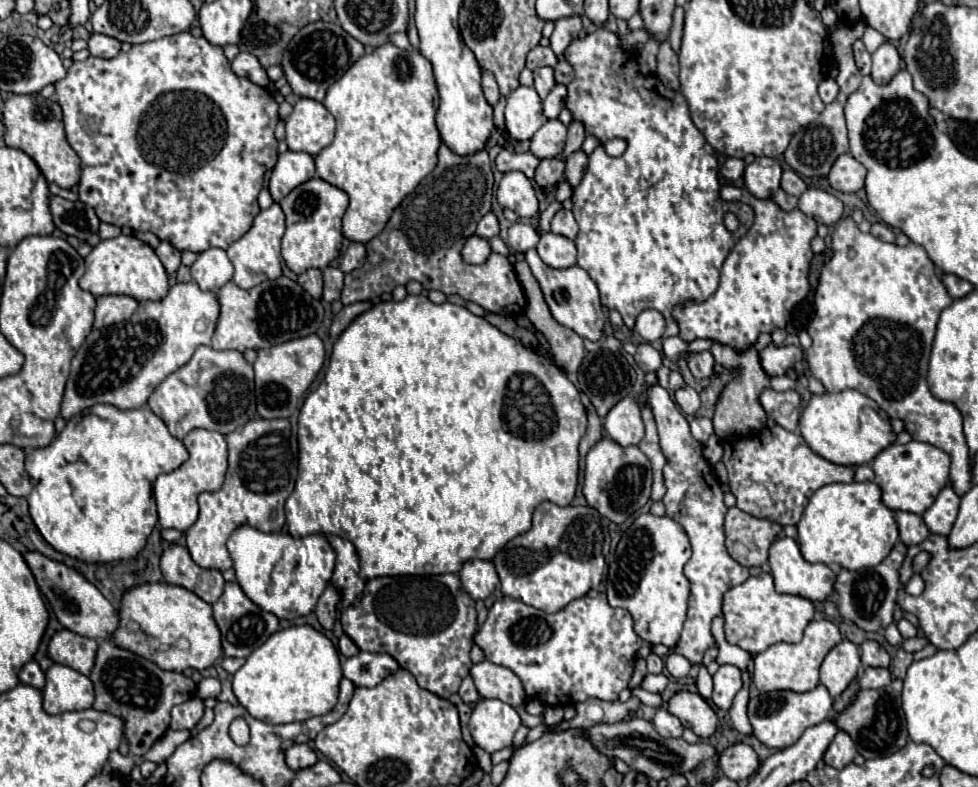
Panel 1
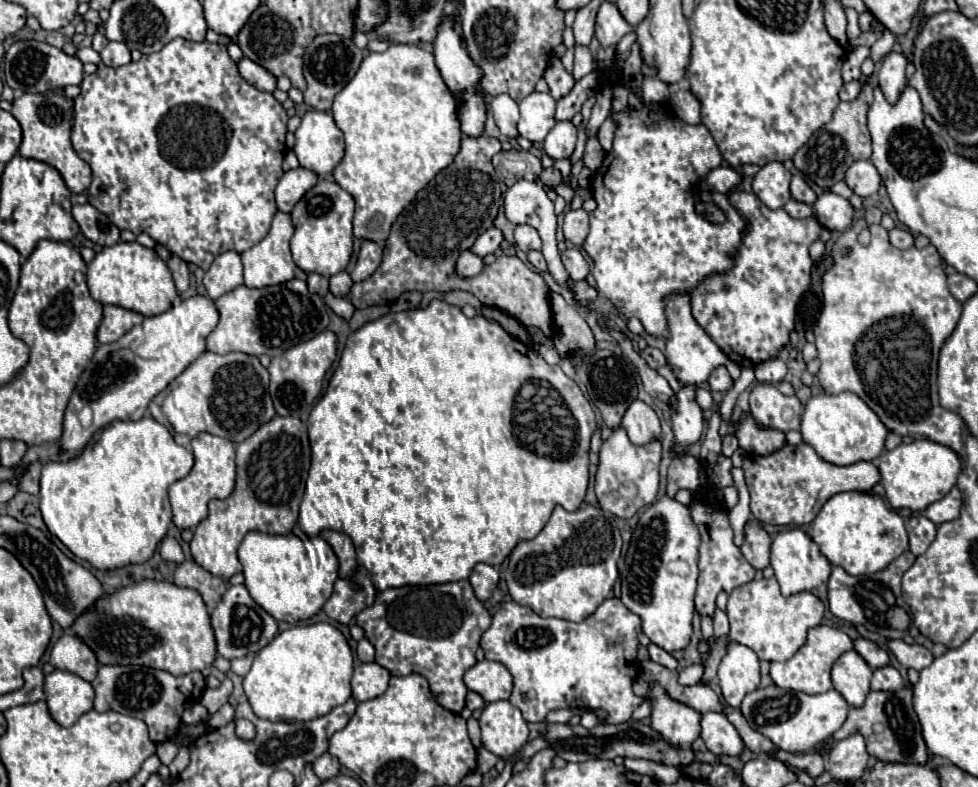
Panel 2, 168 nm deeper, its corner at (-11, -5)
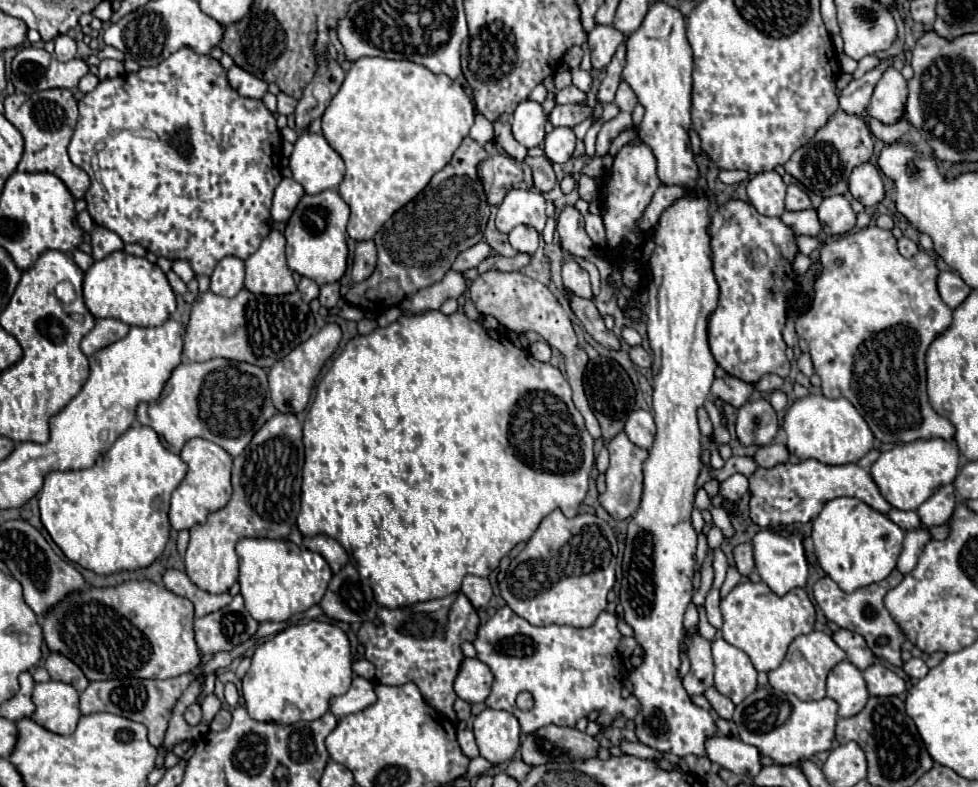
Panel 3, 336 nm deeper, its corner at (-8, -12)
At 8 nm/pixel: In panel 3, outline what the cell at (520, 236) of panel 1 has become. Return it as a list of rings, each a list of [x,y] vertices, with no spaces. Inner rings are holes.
[[[517,226],[509,232],[509,242],[517,252],[535,254],[537,244],[539,244],[539,234],[531,226]]]

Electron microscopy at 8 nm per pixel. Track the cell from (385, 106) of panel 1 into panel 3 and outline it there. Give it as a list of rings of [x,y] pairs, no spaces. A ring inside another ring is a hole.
[[[359,58],[323,114],[323,136],[347,166],[343,182],[339,184],[339,196],[351,208],[347,234],[357,242],[373,240],[381,226],[401,206],[413,200],[429,184],[433,174],[449,164],[461,140],[473,126],[473,120],[475,108],[459,80],[451,80],[447,74],[435,74],[409,60]]]

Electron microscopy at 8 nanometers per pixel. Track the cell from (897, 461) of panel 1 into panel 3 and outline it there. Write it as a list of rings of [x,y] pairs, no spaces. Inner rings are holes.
[[[933,438],[917,440],[909,444],[897,444],[893,450],[887,450],[871,466],[871,476],[879,486],[883,498],[897,510],[917,510],[925,500],[933,496],[943,484],[953,484],[959,472],[959,450],[953,442]]]

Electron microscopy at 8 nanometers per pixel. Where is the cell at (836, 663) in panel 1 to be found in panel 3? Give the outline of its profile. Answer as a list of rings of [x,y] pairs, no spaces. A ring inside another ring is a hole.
[[[839,662],[827,678],[827,696],[839,704],[839,716],[851,718],[865,708],[869,698],[865,680],[861,670],[857,670],[851,662]]]

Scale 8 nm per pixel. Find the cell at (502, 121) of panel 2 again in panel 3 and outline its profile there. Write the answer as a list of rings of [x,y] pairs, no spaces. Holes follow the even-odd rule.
[[[501,114],[501,118],[497,118],[493,122],[495,126],[495,142],[509,154],[513,156],[515,160],[523,160],[527,156],[527,148],[521,146],[515,138],[513,138],[513,132],[511,132],[511,124],[513,124],[513,116],[511,114]]]

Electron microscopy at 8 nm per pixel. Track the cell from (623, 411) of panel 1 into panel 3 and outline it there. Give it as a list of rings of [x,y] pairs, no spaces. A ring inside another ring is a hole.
[[[633,410],[625,422],[625,434],[629,440],[639,446],[649,450],[653,446],[655,438],[655,422],[649,410]]]

